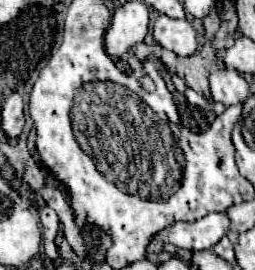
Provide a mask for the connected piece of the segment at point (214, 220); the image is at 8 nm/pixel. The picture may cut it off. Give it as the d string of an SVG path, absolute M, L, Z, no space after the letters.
M211 212L195 222L175 222L169 228L169 242L185 250L211 250L229 232L229 218Z

